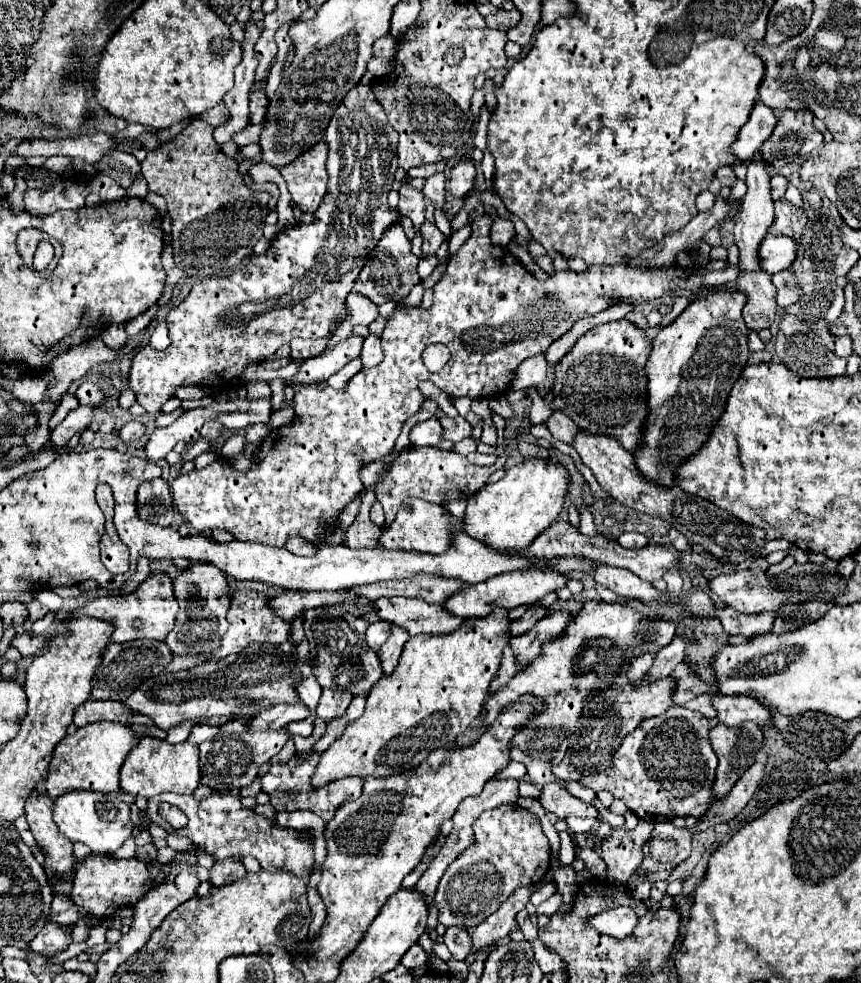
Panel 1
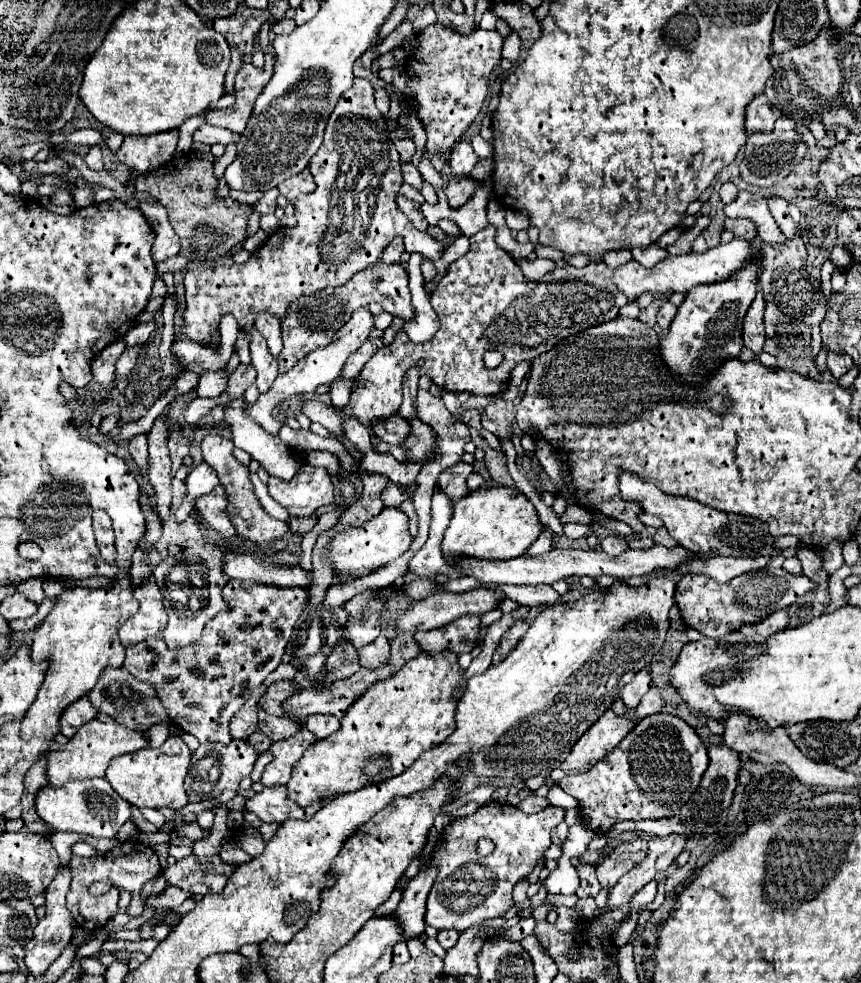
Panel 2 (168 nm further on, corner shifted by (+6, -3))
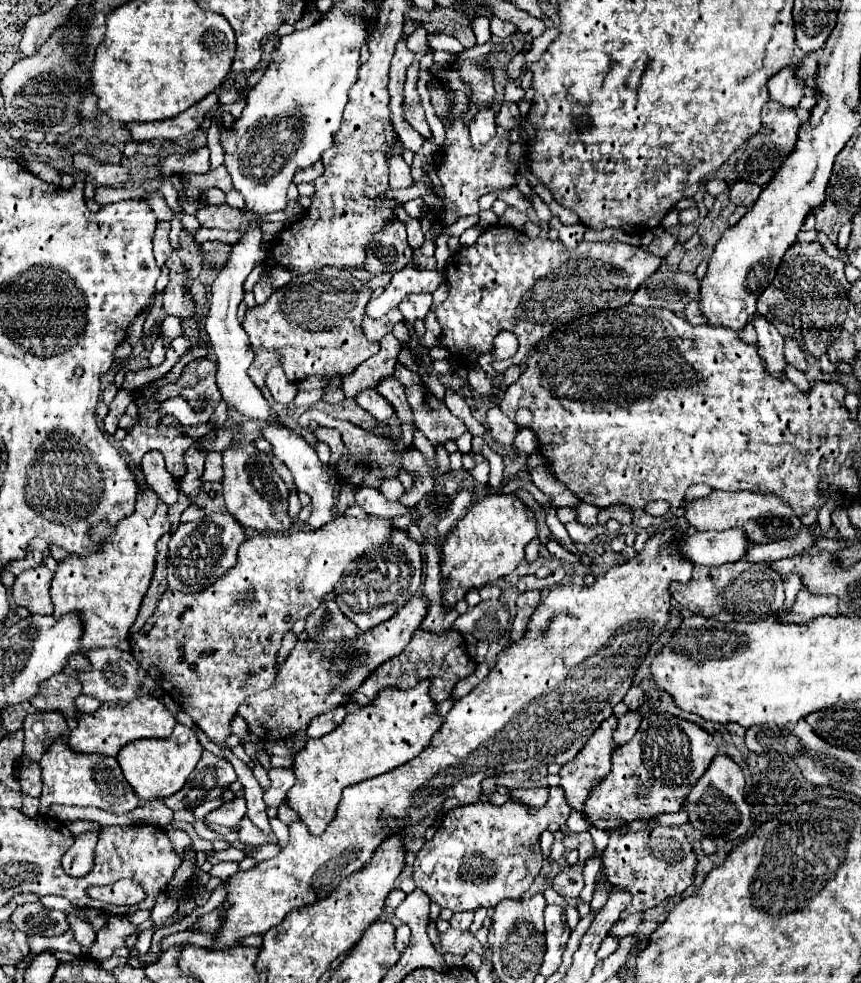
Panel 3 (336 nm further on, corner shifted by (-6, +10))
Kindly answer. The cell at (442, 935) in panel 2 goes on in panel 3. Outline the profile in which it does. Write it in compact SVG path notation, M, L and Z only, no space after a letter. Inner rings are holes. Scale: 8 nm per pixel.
M468 911L468 913L454 913L452 919L450 919L450 925L456 927L456 929L468 931L470 925L472 925L472 919L474 919L474 911Z

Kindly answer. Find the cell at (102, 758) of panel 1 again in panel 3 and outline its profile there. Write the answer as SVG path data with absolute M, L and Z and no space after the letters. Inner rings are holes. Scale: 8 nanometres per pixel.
M142 695L132 699L132 703L102 703L94 713L82 715L78 719L78 727L70 731L68 745L74 751L82 753L100 753L116 757L118 751L136 739L146 737L170 737L176 725L176 717L166 709L166 705L150 695Z

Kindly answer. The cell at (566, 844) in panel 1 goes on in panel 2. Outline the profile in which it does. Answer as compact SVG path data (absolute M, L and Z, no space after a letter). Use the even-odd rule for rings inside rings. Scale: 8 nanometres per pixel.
M548 894L546 902L552 904L552 906L570 906L570 908L574 908L574 906L578 904L578 896L576 896L576 894L572 894L572 896L564 896L564 894Z

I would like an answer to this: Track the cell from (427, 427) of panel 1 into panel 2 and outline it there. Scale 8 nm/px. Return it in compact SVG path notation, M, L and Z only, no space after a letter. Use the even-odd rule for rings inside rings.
M394 414L390 416L388 420L382 420L378 422L372 432L382 440L382 442L388 442L388 444L394 444L394 446L404 446L404 442L408 440L408 434L412 434L412 424L408 420L404 420L402 416Z

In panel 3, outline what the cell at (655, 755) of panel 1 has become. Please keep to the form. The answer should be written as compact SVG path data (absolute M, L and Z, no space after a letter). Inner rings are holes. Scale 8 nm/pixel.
M644 715L636 735L612 753L612 771L602 779L584 805L586 819L606 831L616 831L638 819L676 813L690 789L716 757L716 741L698 725L674 715Z

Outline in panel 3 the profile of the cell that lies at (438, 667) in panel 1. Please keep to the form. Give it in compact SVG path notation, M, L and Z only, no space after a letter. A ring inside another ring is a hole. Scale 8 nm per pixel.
M428 681L414 689L384 689L372 705L358 707L346 715L344 723L322 739L308 739L306 747L294 755L294 785L288 791L288 807L306 823L312 835L322 835L336 817L336 807L344 787L388 773L418 757L432 735L440 729L442 717L436 715L434 701L428 695Z

